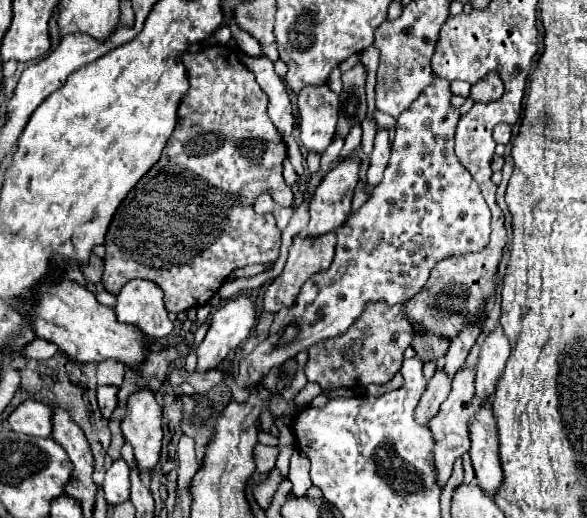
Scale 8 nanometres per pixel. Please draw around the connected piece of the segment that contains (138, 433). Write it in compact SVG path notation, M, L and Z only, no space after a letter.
M148 388L128 398L122 432L126 442L134 448L140 474L150 474L156 468L156 462L160 462L162 408Z

